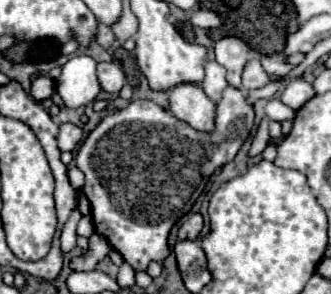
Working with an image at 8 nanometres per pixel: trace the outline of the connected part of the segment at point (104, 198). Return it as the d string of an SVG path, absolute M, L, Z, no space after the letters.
M227 87L221 101L217 103L215 131L211 133L193 129L153 101L133 101L129 107L107 115L89 133L75 159L77 167L85 175L85 193L89 195L93 209L91 217L95 231L101 233L135 271L147 271L149 261L163 261L169 255L167 237L171 227L177 223L177 219L191 211L213 171L233 161L239 147L251 133L253 117L253 107L247 103L243 91L233 87Z

